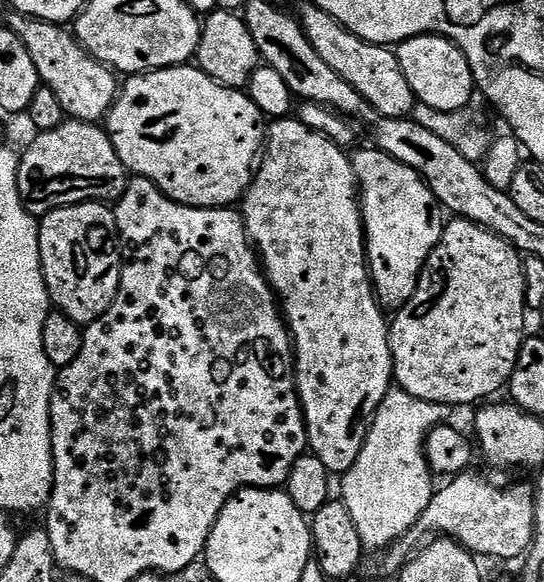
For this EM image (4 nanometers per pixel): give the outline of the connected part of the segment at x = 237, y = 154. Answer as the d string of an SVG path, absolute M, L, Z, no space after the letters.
M191 64L177 65L174 69L154 69L150 73L137 73L129 76L125 81L128 82L125 85L123 82L116 102L107 115L106 132L111 137L112 145L118 151L129 174L150 179L169 199L176 201L179 205L193 205L196 209L222 209L235 206L251 185L258 158L266 144L266 118L252 101L251 96L239 89L228 89L225 85L220 85L206 76L199 67L193 67Z

